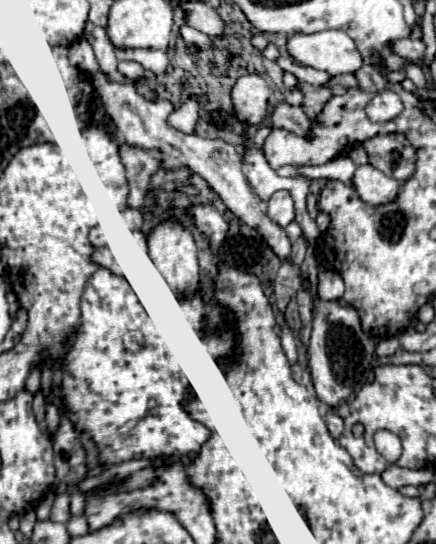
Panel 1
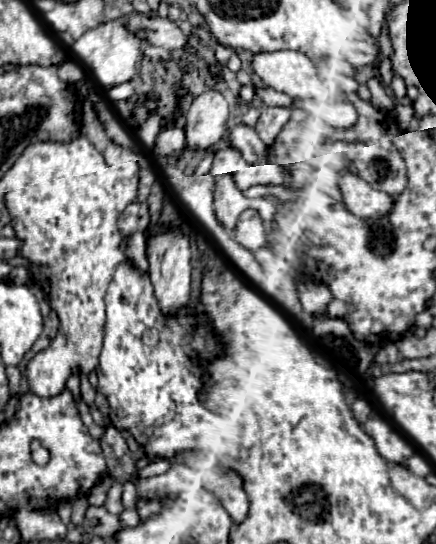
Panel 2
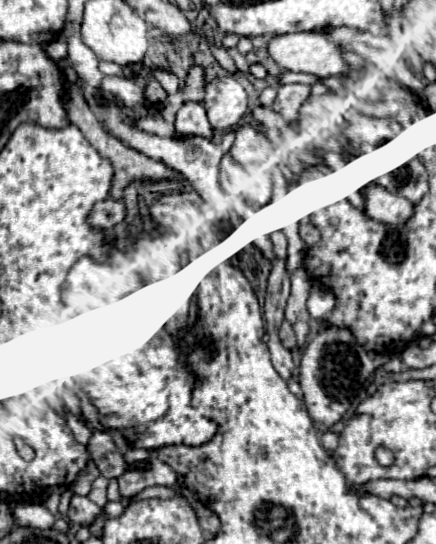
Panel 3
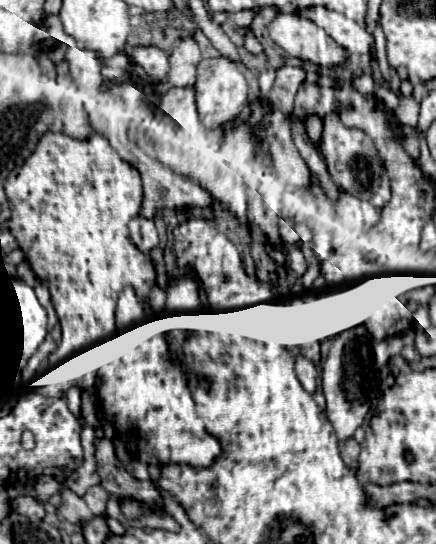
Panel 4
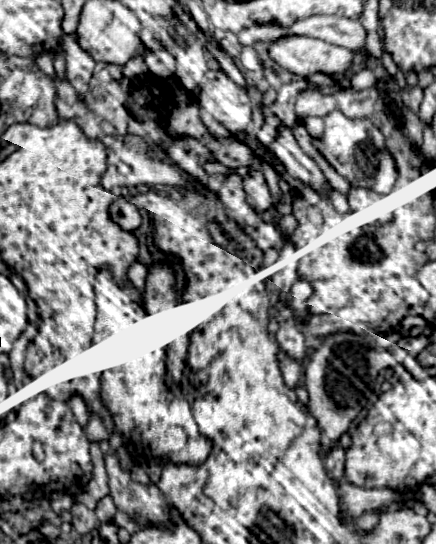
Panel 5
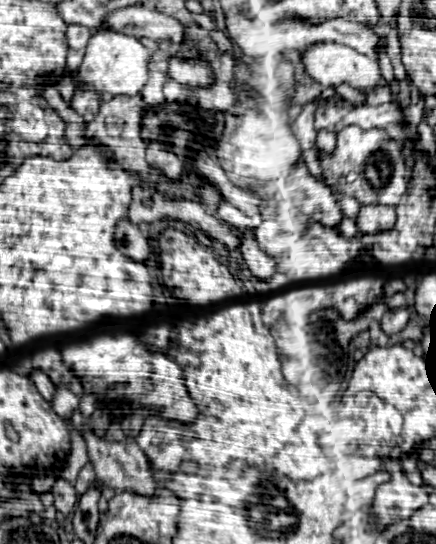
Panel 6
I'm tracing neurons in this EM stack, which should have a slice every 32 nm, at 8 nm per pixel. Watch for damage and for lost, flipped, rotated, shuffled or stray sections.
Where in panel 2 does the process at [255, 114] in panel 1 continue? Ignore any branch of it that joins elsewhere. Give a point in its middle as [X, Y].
[207, 120]

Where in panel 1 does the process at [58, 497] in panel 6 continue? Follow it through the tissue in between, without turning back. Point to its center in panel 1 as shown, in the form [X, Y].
[48, 535]

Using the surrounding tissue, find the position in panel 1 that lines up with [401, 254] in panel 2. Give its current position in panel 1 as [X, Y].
[407, 242]

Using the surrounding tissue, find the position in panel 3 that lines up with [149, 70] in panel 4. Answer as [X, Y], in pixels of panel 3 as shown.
[164, 86]

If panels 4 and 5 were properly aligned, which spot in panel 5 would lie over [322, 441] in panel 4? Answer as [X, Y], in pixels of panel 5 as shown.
[306, 439]

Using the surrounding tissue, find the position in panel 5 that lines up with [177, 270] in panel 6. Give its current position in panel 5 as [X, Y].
[168, 236]

